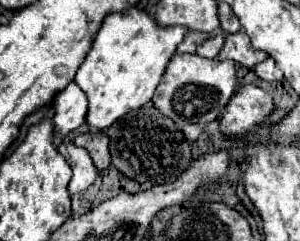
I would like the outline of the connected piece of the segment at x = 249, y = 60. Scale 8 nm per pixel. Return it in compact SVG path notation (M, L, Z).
M236 32L236 34L228 34L224 48L218 54L220 60L234 60L246 68L254 68L256 64L260 64L262 60L268 58L266 52L256 50L250 44L250 38L244 32Z

